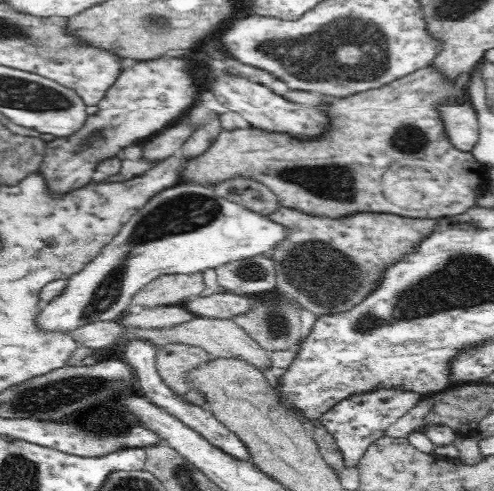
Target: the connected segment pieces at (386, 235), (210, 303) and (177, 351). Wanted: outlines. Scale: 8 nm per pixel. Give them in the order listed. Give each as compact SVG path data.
M279 208L267 219L284 229L284 238L271 249L278 286L274 290L286 294L315 315L344 312L364 300L383 273L411 246L431 232L434 219L412 219L394 214L350 214L344 218L326 218L304 213L300 209Z
M223 292L185 299L181 304L190 314L213 319L235 318L252 308L250 296Z
M168 344L159 348L155 356L155 367L166 386L184 397L184 392L193 388L182 379L187 369L194 368L200 361L209 360L211 354L201 348L186 344Z

